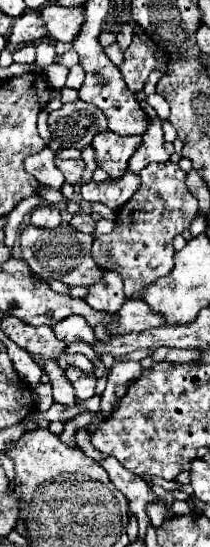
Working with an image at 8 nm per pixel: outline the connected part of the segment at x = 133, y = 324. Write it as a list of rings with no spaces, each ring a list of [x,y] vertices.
[[[127,299],[117,315],[119,315],[119,327],[109,331],[105,325],[99,325],[95,329],[97,339],[105,341],[111,335],[125,335],[125,333],[131,333],[131,331],[143,331],[143,329],[167,325],[165,317],[155,313],[145,301],[129,301]]]

